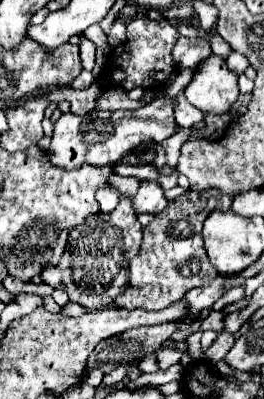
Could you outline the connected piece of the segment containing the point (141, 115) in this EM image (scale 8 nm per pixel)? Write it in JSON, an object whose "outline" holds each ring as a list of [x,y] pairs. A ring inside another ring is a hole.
{"outline":[[[178,68],[178,72],[170,76],[168,86],[164,86],[164,96],[154,98],[150,104],[138,110],[92,110],[84,116],[76,116],[72,112],[62,114],[54,124],[54,136],[48,150],[50,160],[66,170],[82,164],[108,166],[110,162],[118,162],[124,154],[144,142],[158,144],[170,138],[178,130],[178,124],[174,120],[174,98],[188,86],[192,74],[194,70]]]}

